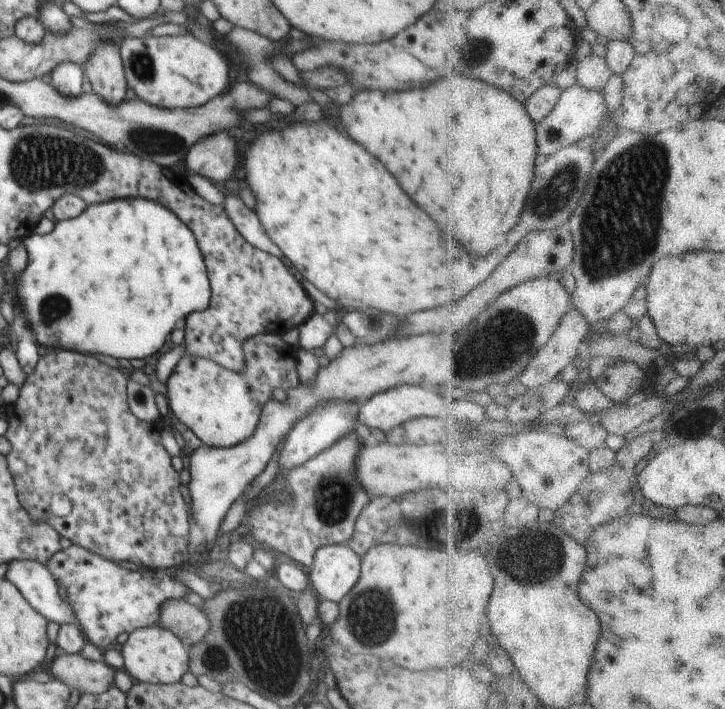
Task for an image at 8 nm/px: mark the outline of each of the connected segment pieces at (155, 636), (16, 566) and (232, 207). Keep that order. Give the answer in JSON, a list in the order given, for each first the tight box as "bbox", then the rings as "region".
[{"bbox":[121,625,189,684],"region":[[[160,625],[133,630],[123,644],[121,653],[125,672],[134,682],[176,684],[181,682],[182,676],[189,670],[188,648],[172,632],[164,630]]]},{"bbox":[5,560,77,624],"region":[[[33,560],[11,561],[5,579],[15,584],[28,604],[48,621],[77,624],[72,604],[60,596],[60,587],[45,564]]]},{"bbox":[222,194,284,258],"region":[[[224,194],[224,204],[222,204],[222,208],[226,210],[228,218],[232,220],[234,228],[236,228],[236,230],[244,237],[244,240],[247,240],[252,246],[255,246],[264,252],[268,252],[268,254],[272,254],[272,256],[280,256],[280,258],[284,258],[284,256],[280,254],[280,248],[268,238],[268,234],[266,234],[262,222],[258,220],[258,216],[256,216],[254,209],[248,208],[240,197],[234,196],[234,194]]]}]

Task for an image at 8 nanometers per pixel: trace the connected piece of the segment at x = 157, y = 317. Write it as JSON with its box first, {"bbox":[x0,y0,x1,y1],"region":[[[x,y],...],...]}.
{"bbox":[14,198,210,360],"region":[[[124,198],[124,200],[110,200],[102,204],[87,205],[86,210],[78,216],[68,220],[58,221],[54,225],[54,230],[45,235],[34,233],[32,236],[22,240],[28,253],[28,266],[22,270],[20,276],[14,278],[14,286],[18,286],[18,296],[22,306],[26,308],[24,315],[26,326],[30,326],[34,334],[34,342],[40,348],[41,353],[47,351],[70,351],[78,354],[101,354],[112,356],[112,358],[132,360],[132,358],[148,358],[153,356],[166,344],[170,332],[176,326],[176,320],[188,316],[194,310],[206,308],[210,300],[210,284],[208,284],[208,274],[206,274],[206,264],[204,256],[198,248],[198,242],[192,234],[192,230],[166,206],[144,200],[144,198]]]}

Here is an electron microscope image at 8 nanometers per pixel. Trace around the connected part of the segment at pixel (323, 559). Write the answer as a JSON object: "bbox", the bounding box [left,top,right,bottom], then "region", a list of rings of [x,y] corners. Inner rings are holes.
{"bbox":[307,544,361,603],"region":[[[348,544],[320,547],[312,568],[307,570],[310,587],[320,600],[338,603],[358,582],[361,564],[361,557]]]}

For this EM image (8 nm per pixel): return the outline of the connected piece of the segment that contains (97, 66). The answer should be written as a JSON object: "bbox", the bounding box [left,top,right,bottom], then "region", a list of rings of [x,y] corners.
{"bbox":[83,40,128,106],"region":[[[110,40],[98,44],[88,56],[83,71],[94,94],[102,96],[102,100],[112,106],[120,106],[120,102],[126,97],[128,85],[118,44]]]}

